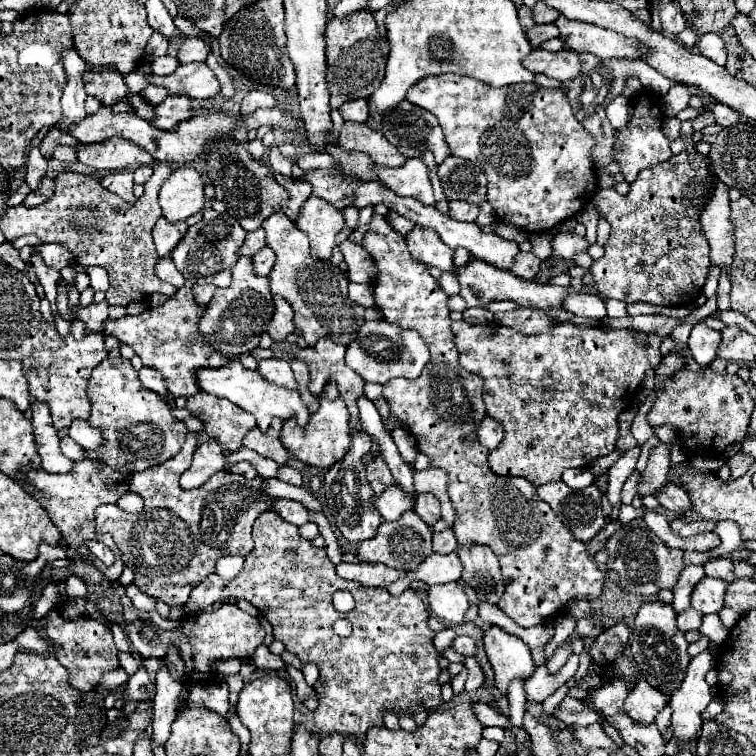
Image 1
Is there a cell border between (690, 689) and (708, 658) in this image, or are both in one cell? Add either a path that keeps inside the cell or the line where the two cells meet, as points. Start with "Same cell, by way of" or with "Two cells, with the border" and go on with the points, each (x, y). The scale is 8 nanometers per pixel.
Same cell, by way of (699, 674)

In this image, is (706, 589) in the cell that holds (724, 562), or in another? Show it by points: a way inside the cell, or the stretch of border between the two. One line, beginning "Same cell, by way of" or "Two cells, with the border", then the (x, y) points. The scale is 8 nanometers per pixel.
Two cells, with the border (705, 576), (721, 579), (727, 583)

